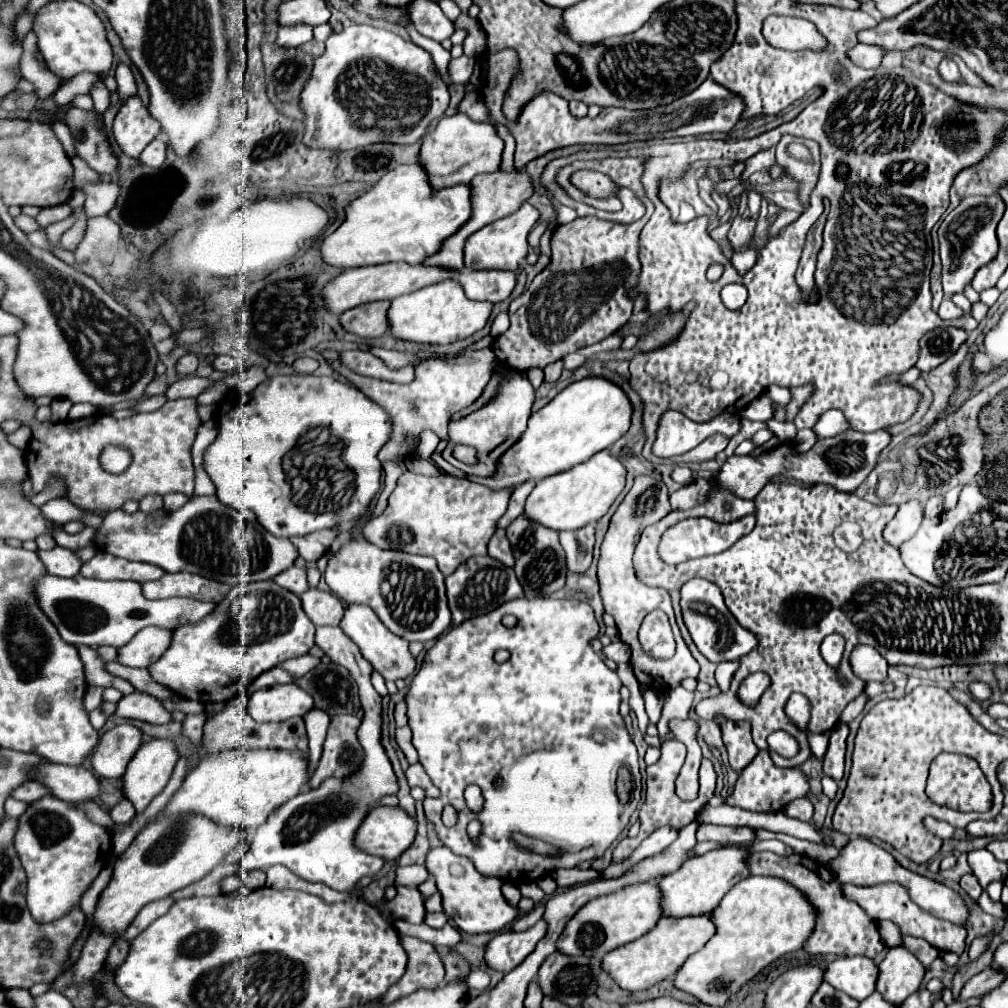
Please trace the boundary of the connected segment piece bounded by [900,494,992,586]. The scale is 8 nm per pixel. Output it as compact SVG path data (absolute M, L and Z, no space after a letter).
M964 494L964 498L958 498L958 504L954 506L954 510L946 510L934 518L926 518L920 526L920 530L916 532L914 538L910 538L908 542L904 542L900 546L900 554L902 554L902 560L904 560L904 566L916 574L918 578L924 578L926 582L934 584L934 586L940 586L944 584L942 578L938 578L936 574L936 550L940 550L940 542L944 542L944 538L948 538L948 534L952 534L952 530L956 526L960 526L960 522L968 522L968 518L972 518L974 510L972 510L972 504L980 504L980 506L992 506L992 502L986 502L982 498L976 498L976 494Z

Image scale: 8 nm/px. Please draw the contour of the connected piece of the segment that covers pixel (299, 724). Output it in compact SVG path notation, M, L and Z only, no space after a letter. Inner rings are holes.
M238 696L232 702L224 706L222 712L218 712L214 718L210 718L204 726L204 748L208 754L232 750L232 748L282 748L282 750L300 750L306 752L306 728L302 718L290 718L288 722L278 722L278 724L260 724L250 718L248 710L248 698Z

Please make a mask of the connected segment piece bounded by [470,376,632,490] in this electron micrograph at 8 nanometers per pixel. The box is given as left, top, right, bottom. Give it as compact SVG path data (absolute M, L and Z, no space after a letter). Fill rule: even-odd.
M602 376L582 378L566 386L550 404L530 416L528 430L522 434L520 442L516 442L516 446L502 456L500 470L494 478L470 476L470 480L482 482L492 490L502 490L520 486L526 480L542 480L546 476L570 470L620 440L628 432L630 422L632 404L620 386ZM510 466L516 468L516 474L508 474L506 468Z

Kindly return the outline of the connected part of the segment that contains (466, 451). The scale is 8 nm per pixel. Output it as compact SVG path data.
M456 444L454 450L452 450L454 458L458 458L460 462L464 464L476 464L478 462L478 456L476 456L476 450L472 446L462 446L462 444Z

